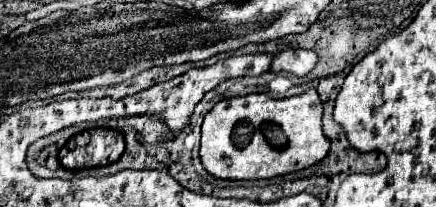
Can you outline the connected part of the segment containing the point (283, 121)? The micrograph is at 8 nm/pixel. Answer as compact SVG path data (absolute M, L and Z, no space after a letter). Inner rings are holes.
M312 88L284 100L246 94L220 100L202 122L200 160L214 178L262 180L284 176L320 162L330 150L322 132L322 102Z

